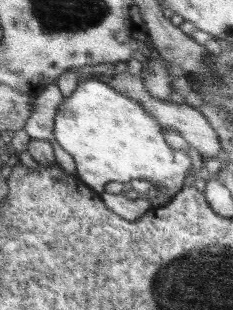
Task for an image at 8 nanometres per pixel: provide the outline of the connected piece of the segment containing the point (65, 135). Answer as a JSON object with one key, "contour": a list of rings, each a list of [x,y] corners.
{"contour":[[[89,77],[86,83],[77,86],[70,98],[63,99],[60,103],[54,117],[54,139],[74,158],[77,175],[82,182],[99,194],[104,192],[104,185],[110,181],[127,184],[134,180],[150,181],[152,186],[168,187],[172,193],[178,193],[183,188],[184,178],[190,174],[192,167],[192,159],[186,151],[168,147],[168,143],[162,137],[158,120],[146,111],[142,102],[115,91],[98,78]]]}

